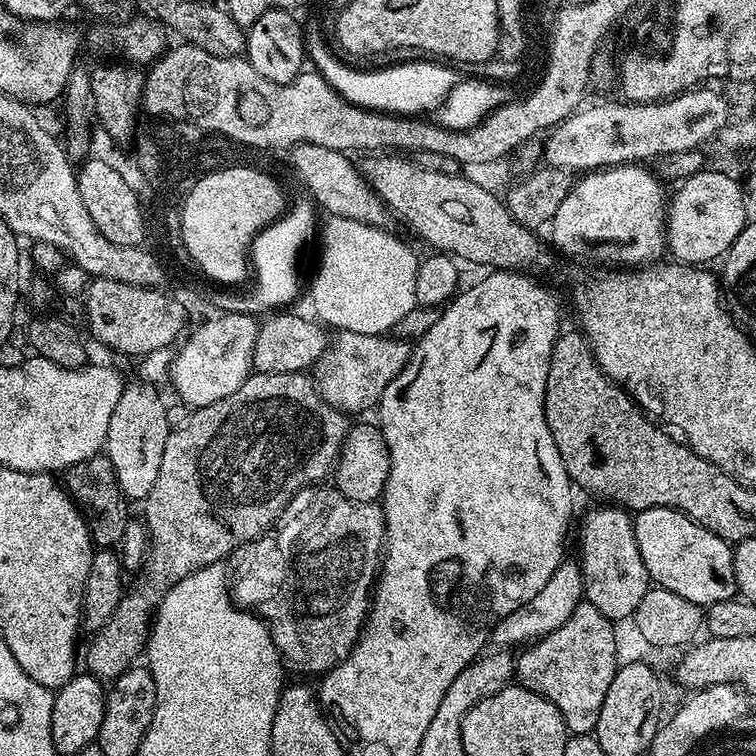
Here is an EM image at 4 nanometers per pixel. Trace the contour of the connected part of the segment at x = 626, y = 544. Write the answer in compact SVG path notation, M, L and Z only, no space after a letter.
M596 506L584 516L580 524L580 556L578 563L584 579L587 603L598 606L606 619L619 622L635 613L638 602L648 593L648 571L638 554L638 542L632 529L633 517L619 506Z

